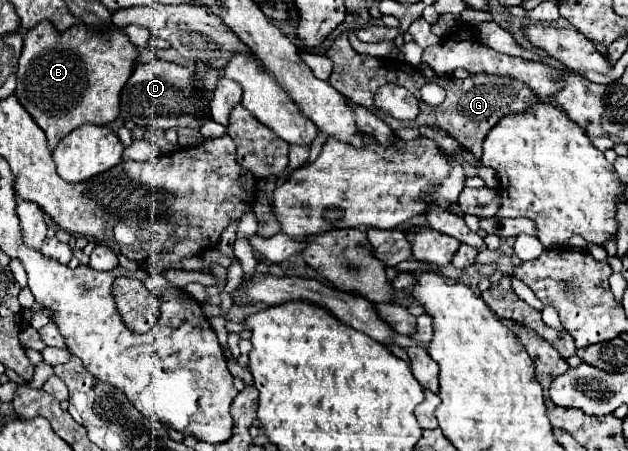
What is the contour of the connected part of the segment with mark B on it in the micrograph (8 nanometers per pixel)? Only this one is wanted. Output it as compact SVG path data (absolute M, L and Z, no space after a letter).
M40 22L24 36L24 48L18 62L18 86L16 96L26 112L34 118L34 122L46 132L50 152L56 150L60 140L76 130L82 124L110 124L118 116L120 90L122 84L130 78L130 68L134 68L136 46L120 32L120 28L112 28L106 32L92 32L84 24L76 24L66 32L56 32L50 22Z

